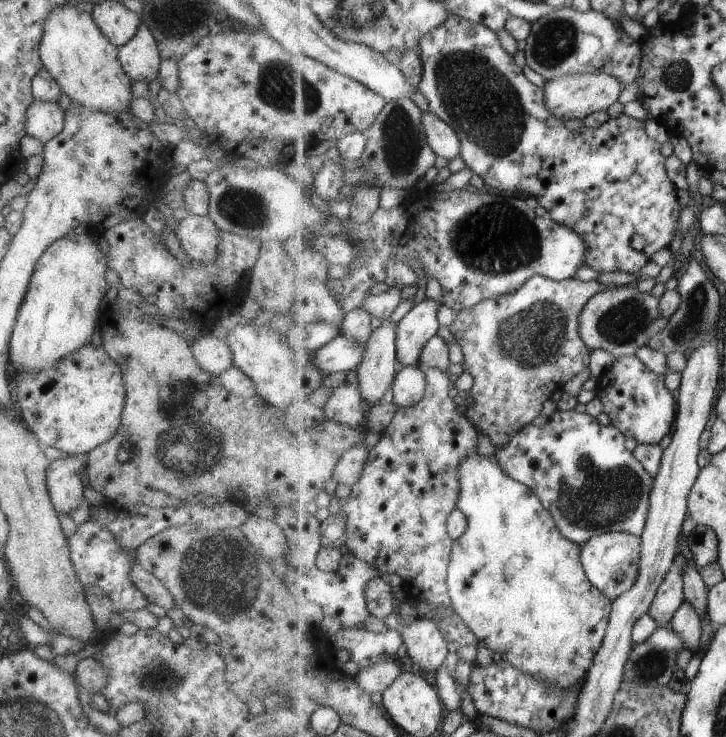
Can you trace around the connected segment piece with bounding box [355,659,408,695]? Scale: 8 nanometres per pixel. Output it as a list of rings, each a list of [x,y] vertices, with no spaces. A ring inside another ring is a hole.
[[[398,659],[368,666],[355,679],[367,693],[383,694],[406,671],[408,664]]]

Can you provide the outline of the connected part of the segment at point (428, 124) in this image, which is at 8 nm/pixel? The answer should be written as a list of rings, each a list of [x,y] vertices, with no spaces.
[[[431,109],[424,112],[424,128],[428,134],[428,142],[440,156],[454,160],[456,156],[462,157],[462,138],[453,126],[442,120]]]

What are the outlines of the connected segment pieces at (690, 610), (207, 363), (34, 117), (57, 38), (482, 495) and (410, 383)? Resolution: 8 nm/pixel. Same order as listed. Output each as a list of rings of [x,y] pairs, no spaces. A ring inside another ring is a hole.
[[[690,602],[684,603],[684,606],[678,610],[678,614],[671,623],[673,629],[686,640],[686,649],[694,654],[701,652],[702,616]]]
[[[208,335],[191,342],[191,349],[202,370],[220,376],[232,364],[232,353],[224,339]]]
[[[35,99],[27,110],[25,131],[27,134],[46,144],[58,134],[65,125],[65,111],[62,110],[57,100]]]
[[[71,1],[56,6],[44,20],[44,34],[40,40],[40,56],[43,67],[52,74],[64,94],[73,102],[88,110],[100,110],[118,114],[130,109],[132,94],[131,78],[124,72],[118,60],[117,46],[104,34],[88,12],[81,11]]]
[[[476,452],[468,460],[464,460],[463,467],[460,468],[460,482],[463,485],[459,508],[462,509],[470,518],[470,530],[464,536],[456,541],[455,555],[452,556],[452,566],[449,572],[449,588],[451,589],[452,602],[455,605],[455,612],[458,612],[466,621],[466,624],[476,633],[479,641],[490,648],[492,652],[500,652],[503,658],[516,668],[538,676],[544,682],[552,682],[558,688],[580,688],[579,683],[584,683],[590,674],[592,667],[595,666],[596,655],[604,646],[607,639],[609,626],[611,623],[612,612],[615,604],[614,600],[606,596],[595,584],[592,584],[591,577],[588,576],[583,561],[583,545],[572,542],[565,537],[556,522],[555,516],[548,510],[547,505],[543,503],[539,493],[530,488],[527,484],[522,484],[519,480],[514,480],[510,474],[502,468],[500,457],[497,454],[493,456],[484,456]]]
[[[419,364],[403,367],[396,377],[393,394],[394,403],[400,411],[416,406],[425,396],[428,388],[428,374]]]

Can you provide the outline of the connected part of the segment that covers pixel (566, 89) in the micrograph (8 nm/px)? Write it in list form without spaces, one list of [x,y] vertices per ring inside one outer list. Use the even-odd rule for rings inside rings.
[[[605,72],[572,74],[556,78],[556,80],[550,80],[545,91],[547,92],[548,108],[552,109],[554,116],[559,116],[560,120],[563,121],[572,119],[585,120],[587,116],[598,111],[608,110],[613,104],[616,104],[620,100],[622,92],[624,92],[624,83],[620,78]]]

